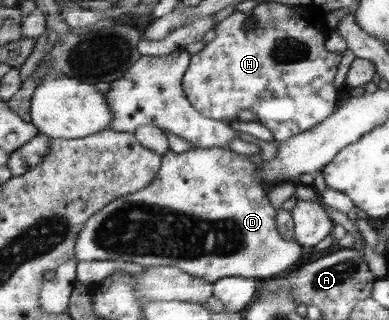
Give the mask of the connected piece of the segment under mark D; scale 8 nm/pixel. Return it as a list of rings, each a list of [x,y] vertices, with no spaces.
[[[192,148],[179,154],[169,150],[166,154],[163,154],[159,175],[156,176],[156,180],[150,186],[114,200],[103,210],[96,212],[96,215],[87,221],[83,231],[79,233],[78,240],[76,240],[75,256],[78,260],[116,260],[120,262],[135,262],[145,267],[170,266],[181,268],[184,272],[191,273],[192,276],[200,277],[212,284],[224,277],[241,276],[261,281],[274,278],[301,264],[306,260],[307,254],[306,249],[302,245],[297,244],[294,240],[286,240],[279,233],[278,225],[274,218],[274,216],[278,216],[278,211],[272,207],[267,195],[268,193],[265,191],[263,184],[260,184],[258,176],[256,176],[256,165],[250,161],[250,157],[225,148]]]

